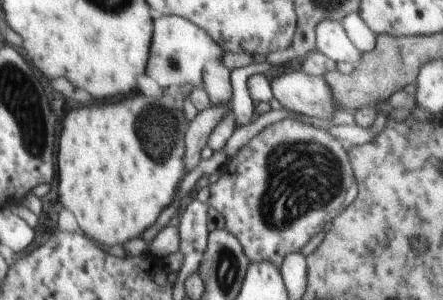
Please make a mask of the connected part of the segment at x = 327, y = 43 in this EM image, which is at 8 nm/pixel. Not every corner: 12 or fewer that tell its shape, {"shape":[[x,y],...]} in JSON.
{"shape":[[318,22],[317,51],[336,63],[357,66],[361,53],[341,22]]}

